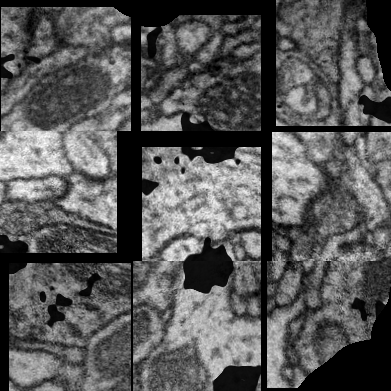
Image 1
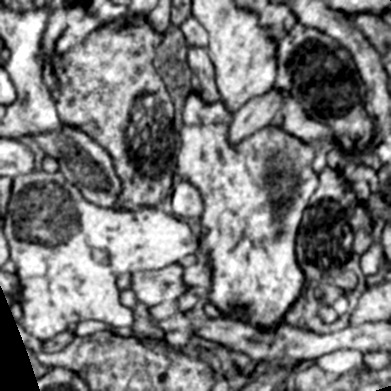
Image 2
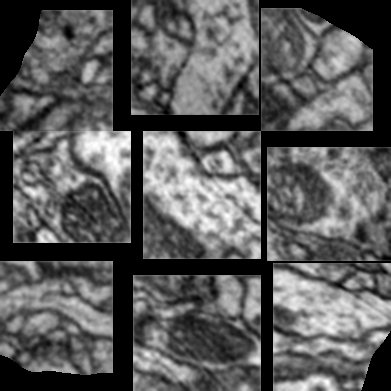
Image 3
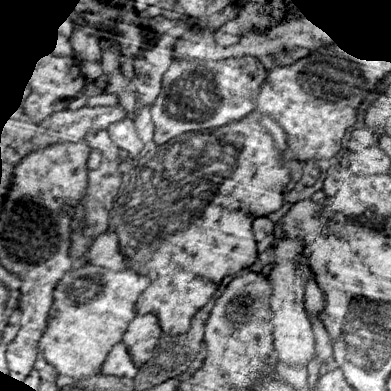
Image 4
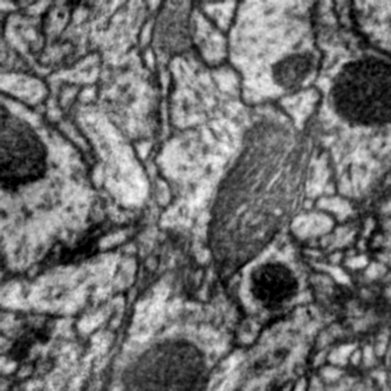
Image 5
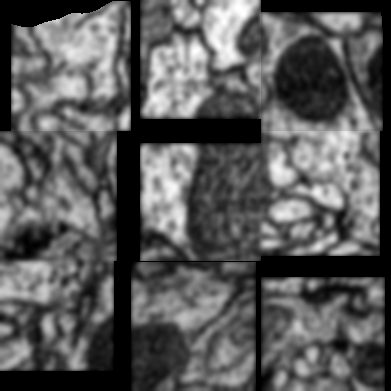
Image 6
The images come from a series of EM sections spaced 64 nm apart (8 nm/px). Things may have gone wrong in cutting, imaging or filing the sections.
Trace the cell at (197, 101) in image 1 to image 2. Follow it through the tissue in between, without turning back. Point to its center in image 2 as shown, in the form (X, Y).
(333, 233)

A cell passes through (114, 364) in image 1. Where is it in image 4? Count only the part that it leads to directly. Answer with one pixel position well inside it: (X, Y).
(314, 300)

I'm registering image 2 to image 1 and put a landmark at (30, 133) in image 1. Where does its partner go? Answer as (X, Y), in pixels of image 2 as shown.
(262, 72)

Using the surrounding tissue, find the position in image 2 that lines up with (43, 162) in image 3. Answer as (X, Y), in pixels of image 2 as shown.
(317, 309)

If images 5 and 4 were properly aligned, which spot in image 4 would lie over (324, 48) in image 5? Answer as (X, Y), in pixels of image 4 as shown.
(44, 296)

